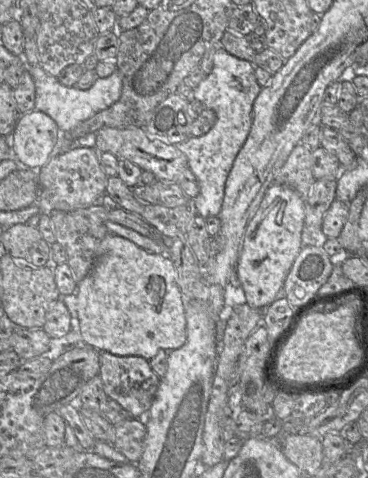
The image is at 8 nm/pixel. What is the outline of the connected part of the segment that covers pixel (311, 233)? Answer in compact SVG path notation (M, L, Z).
M317 179L308 194L304 196L303 246L304 244L323 246L328 239L322 232L322 222L326 211L336 199L336 189L337 179Z

